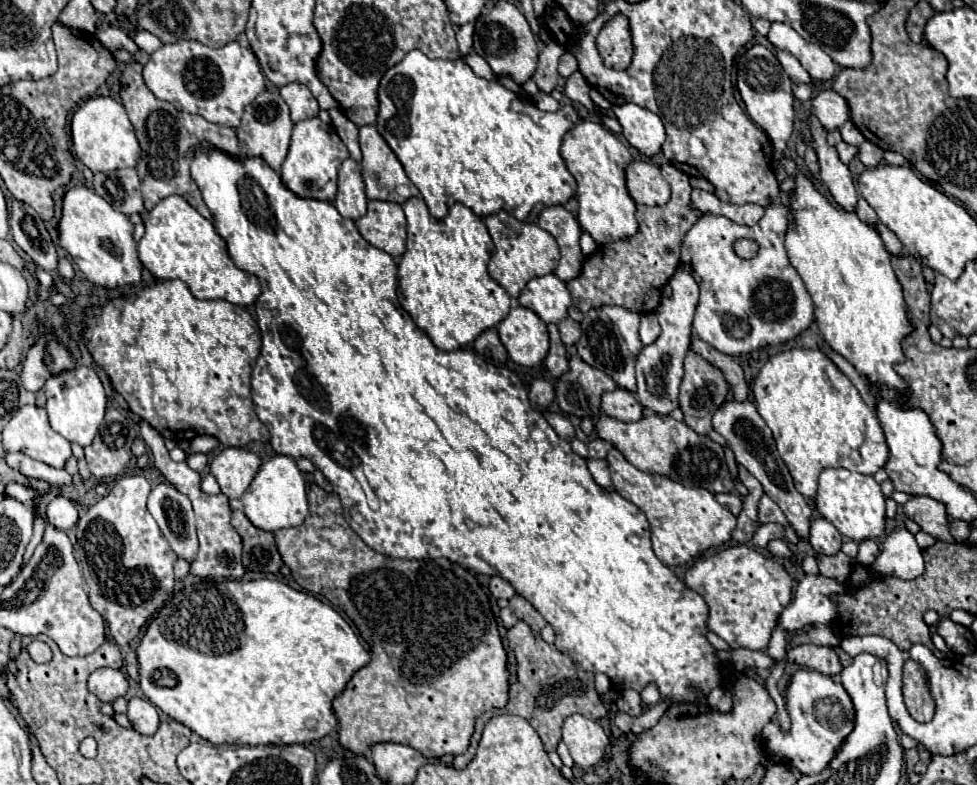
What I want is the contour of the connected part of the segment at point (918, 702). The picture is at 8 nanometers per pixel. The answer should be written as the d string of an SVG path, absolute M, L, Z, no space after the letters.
M906 661L904 665L904 703L908 713L920 723L934 717L934 699L930 695L926 671L914 661Z

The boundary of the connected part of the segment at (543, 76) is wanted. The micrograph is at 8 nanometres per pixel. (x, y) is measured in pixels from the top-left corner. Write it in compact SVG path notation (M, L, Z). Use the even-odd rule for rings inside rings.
M548 43L542 51L540 51L540 59L538 59L538 69L534 73L534 81L538 85L540 91L544 93L552 93L556 83L558 83L558 59L564 53L564 47L558 43Z

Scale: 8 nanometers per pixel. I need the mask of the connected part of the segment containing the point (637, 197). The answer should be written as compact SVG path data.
M634 161L626 169L626 185L630 197L642 205L664 205L670 199L670 185L660 169L648 161Z

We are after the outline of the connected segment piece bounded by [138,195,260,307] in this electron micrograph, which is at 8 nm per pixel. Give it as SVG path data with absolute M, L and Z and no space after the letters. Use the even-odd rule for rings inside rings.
M184 197L162 199L148 213L144 225L146 233L138 243L138 257L156 279L180 279L196 299L224 299L240 307L252 305L260 295L260 281L232 263L226 241L214 231L212 221L204 219Z

